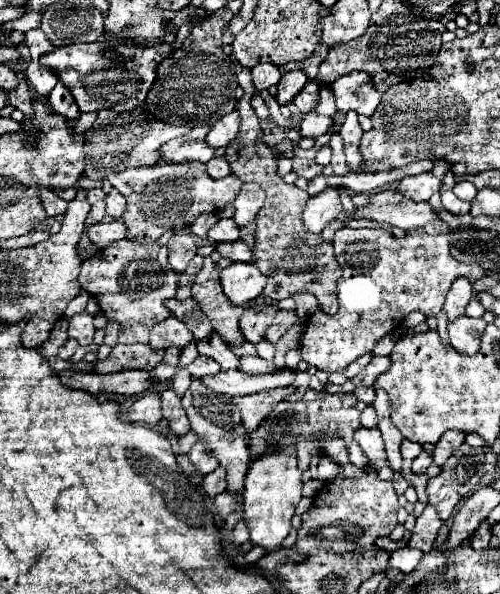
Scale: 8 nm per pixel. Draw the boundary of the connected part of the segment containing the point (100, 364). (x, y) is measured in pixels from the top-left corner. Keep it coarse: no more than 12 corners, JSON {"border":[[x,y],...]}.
{"border":[[147,343],[115,345],[95,363],[95,373],[127,369],[151,371],[163,361],[165,349]]}

